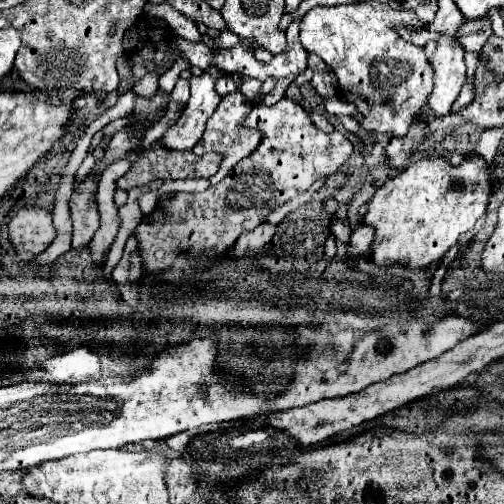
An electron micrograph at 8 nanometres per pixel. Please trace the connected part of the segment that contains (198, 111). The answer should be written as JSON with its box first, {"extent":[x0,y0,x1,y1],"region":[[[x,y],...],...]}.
{"extent":[163,66,227,150],"region":[[[217,66],[205,68],[201,76],[191,76],[191,98],[179,118],[179,124],[175,122],[175,126],[163,134],[163,146],[173,146],[173,150],[191,150],[195,142],[199,142],[207,118],[221,102],[221,96],[215,92],[215,80],[223,76],[227,74]]]}

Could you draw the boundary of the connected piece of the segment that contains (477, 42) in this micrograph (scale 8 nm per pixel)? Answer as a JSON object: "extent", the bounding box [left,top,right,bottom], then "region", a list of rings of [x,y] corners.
{"extent":[459,18,491,52],"region":[[[487,18],[483,20],[467,20],[465,26],[459,30],[459,42],[463,42],[465,50],[479,52],[481,46],[491,36],[491,22]]]}

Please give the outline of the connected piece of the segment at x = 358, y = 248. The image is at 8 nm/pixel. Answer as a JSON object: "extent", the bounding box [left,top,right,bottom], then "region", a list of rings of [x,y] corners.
{"extent":[347,224,375,256],"region":[[[357,224],[357,228],[353,230],[351,234],[351,242],[347,246],[347,252],[353,254],[353,256],[361,256],[361,254],[367,254],[371,252],[371,242],[373,242],[373,234],[375,230],[367,224]]]}

